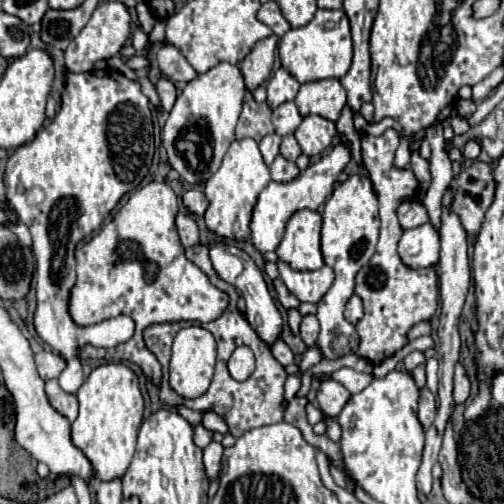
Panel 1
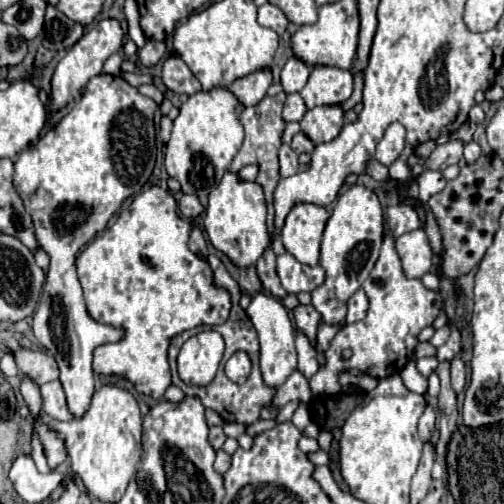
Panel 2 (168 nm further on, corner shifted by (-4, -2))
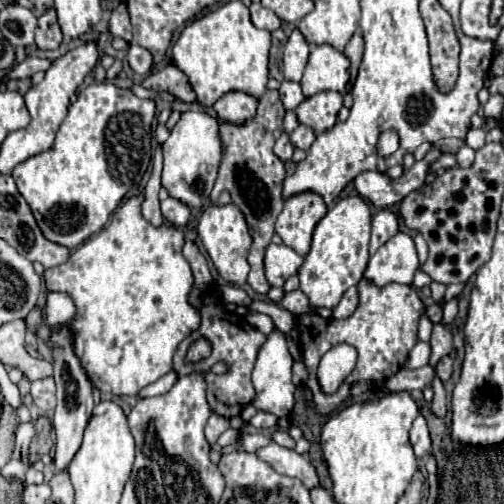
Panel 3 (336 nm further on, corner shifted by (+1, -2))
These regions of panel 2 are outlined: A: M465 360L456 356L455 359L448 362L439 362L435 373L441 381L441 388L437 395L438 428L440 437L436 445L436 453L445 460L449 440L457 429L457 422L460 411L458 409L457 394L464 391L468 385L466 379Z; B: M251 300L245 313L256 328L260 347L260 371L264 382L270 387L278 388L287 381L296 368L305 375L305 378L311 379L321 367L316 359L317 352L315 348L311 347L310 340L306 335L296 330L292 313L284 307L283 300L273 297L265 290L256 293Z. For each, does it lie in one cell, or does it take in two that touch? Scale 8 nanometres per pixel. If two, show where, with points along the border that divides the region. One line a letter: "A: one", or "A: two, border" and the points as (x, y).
A: two, border (449, 364), (451, 388), (457, 393)
B: two, border (297, 331), (294, 338), (297, 367)

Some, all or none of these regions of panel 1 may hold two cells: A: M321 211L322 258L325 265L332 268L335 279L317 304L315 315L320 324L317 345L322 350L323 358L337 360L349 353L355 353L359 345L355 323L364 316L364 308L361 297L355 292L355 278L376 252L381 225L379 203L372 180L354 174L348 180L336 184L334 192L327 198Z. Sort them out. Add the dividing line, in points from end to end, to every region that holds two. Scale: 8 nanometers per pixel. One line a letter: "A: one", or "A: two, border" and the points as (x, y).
A: two, border (354, 291), (345, 302), (342, 313), (354, 325)

